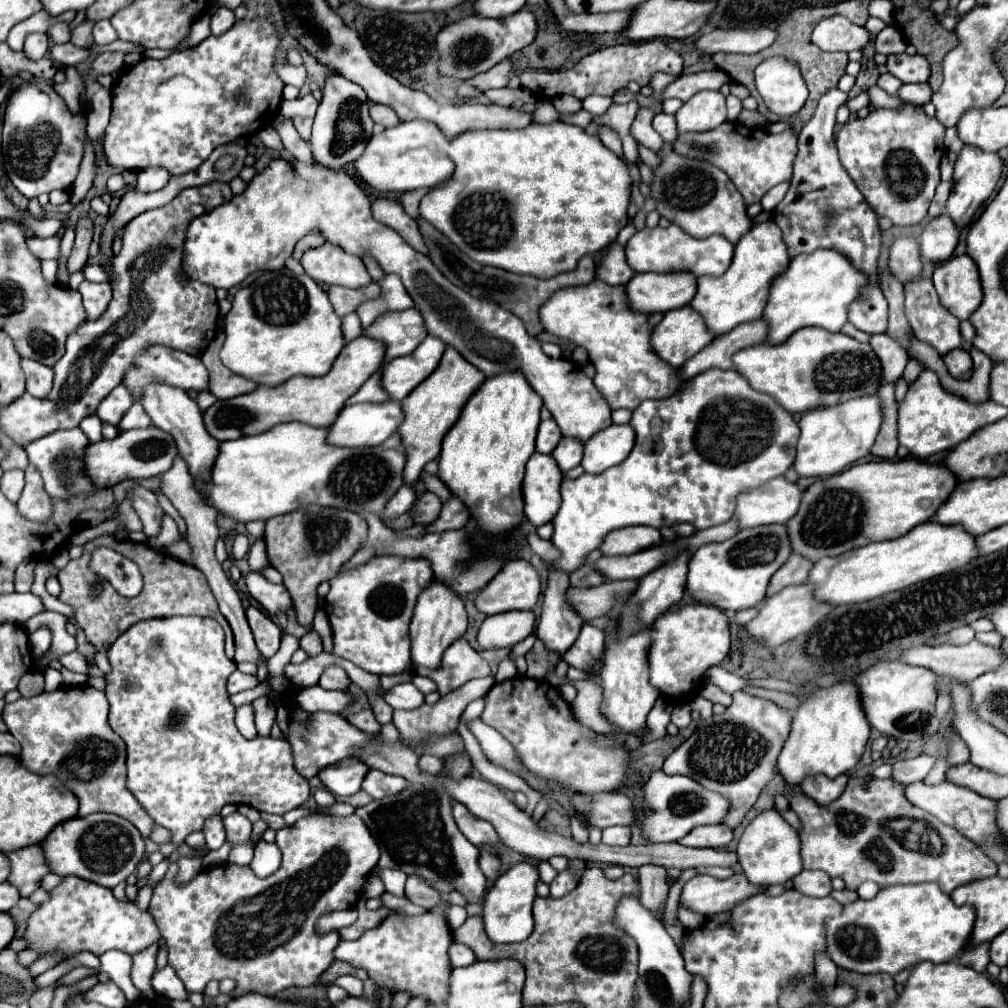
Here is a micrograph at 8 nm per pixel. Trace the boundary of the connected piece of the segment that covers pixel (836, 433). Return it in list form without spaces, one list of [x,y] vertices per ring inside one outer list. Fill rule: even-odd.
[[[877,395],[849,399],[833,407],[811,409],[803,413],[803,417],[799,419],[801,437],[793,469],[797,471],[799,477],[829,477],[841,473],[857,459],[869,455],[869,449],[879,433],[879,427],[881,427],[881,407]]]

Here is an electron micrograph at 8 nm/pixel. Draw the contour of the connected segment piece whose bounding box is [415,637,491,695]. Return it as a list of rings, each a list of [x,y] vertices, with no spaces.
[[[459,637],[455,643],[451,643],[451,647],[447,647],[443,653],[443,663],[435,671],[415,669],[415,673],[435,681],[439,693],[445,695],[475,677],[489,675],[491,669],[489,663],[481,659],[481,655],[467,643],[467,639]]]

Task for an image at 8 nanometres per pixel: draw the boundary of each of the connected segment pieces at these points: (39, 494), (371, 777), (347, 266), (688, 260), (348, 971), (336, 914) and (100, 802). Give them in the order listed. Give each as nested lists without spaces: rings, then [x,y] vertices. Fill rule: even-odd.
[[[33,463],[27,465],[25,487],[23,487],[23,493],[19,497],[17,509],[25,519],[33,519],[33,521],[43,521],[51,515],[49,495],[45,493],[43,479],[41,479],[39,471],[35,471]]]
[[[371,769],[363,781],[363,791],[367,791],[373,799],[395,795],[395,791],[403,791],[403,787],[407,787],[407,781],[403,777],[387,775],[377,769]]]
[[[323,243],[317,249],[307,249],[303,253],[301,265],[315,283],[353,289],[367,287],[367,283],[371,283],[371,277],[363,261],[357,259],[355,255],[343,253],[339,247],[331,243]]]
[[[673,223],[669,227],[643,227],[641,231],[637,231],[627,247],[625,247],[625,257],[627,257],[627,265],[631,265],[631,269],[635,273],[679,273],[679,271],[687,271],[693,273],[695,277],[703,277],[703,275],[713,275],[719,277],[727,271],[727,267],[731,265],[733,259],[733,245],[727,243],[727,239],[723,239],[721,235],[711,235],[707,239],[695,239],[691,235],[685,235],[685,231],[681,227],[675,227]]]
[[[335,961],[335,963],[319,977],[319,983],[321,983],[321,985],[331,983],[331,981],[335,981],[335,979],[341,977],[341,975],[355,975],[355,977],[359,977],[361,981],[367,979],[367,973],[363,973],[361,969],[355,969],[355,967],[351,967],[349,963],[345,963],[345,961]]]
[[[345,909],[345,911],[331,911],[331,915],[321,915],[319,923],[315,923],[315,931],[327,933],[327,931],[339,931],[343,927],[349,927],[357,921],[357,909]]]
[[[79,685],[79,687],[63,687],[51,693],[41,693],[29,699],[17,699],[13,703],[7,703],[3,709],[3,721],[9,727],[9,733],[21,743],[21,765],[27,767],[31,773],[37,775],[55,775],[67,789],[73,791],[73,795],[79,799],[79,815],[87,817],[91,813],[115,813],[127,821],[131,821],[139,833],[147,839],[153,821],[145,813],[145,809],[133,799],[131,791],[125,785],[125,759],[127,759],[127,747],[115,731],[111,731],[107,723],[109,703],[105,699],[103,691],[97,691],[91,685]]]

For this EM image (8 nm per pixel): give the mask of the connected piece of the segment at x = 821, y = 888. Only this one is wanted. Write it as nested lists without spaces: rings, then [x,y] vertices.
[[[801,871],[793,877],[793,887],[809,897],[827,897],[833,891],[831,877],[823,871]]]

